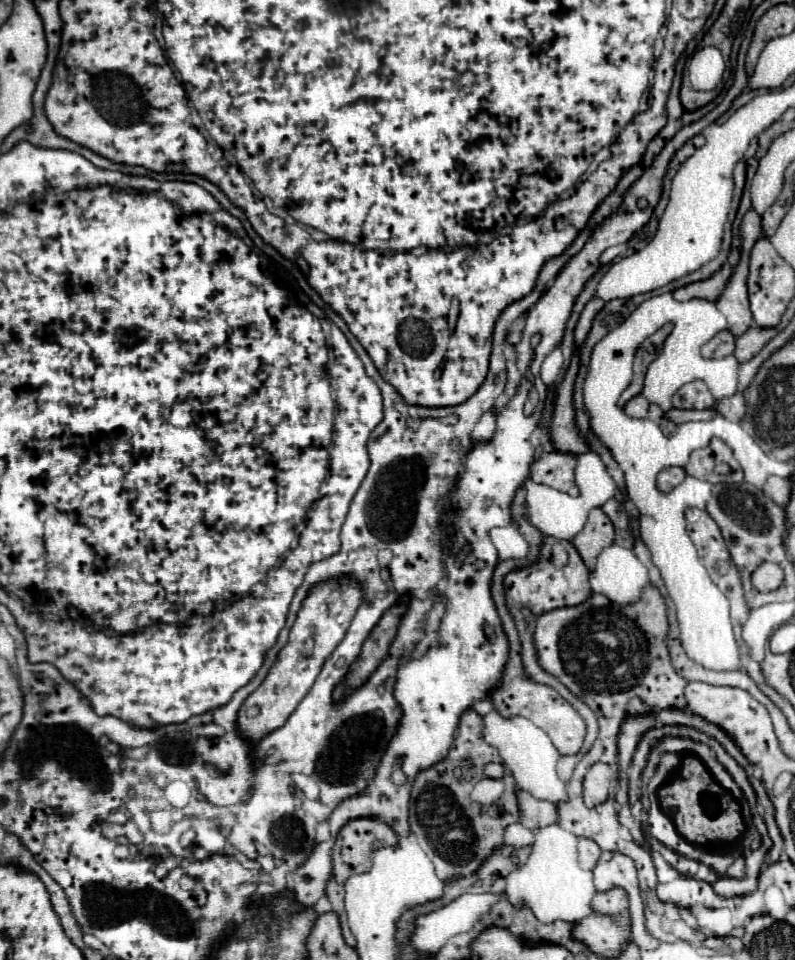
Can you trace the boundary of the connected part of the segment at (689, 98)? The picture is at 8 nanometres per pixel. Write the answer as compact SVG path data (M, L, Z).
M682 79L682 89L680 89L680 101L682 101L682 107L686 111L694 111L694 109L700 109L704 107L706 103L710 103L712 99L716 99L720 95L724 85L718 85L714 91L708 91L708 93L702 93L702 91L694 91L692 85L688 83L688 79Z

